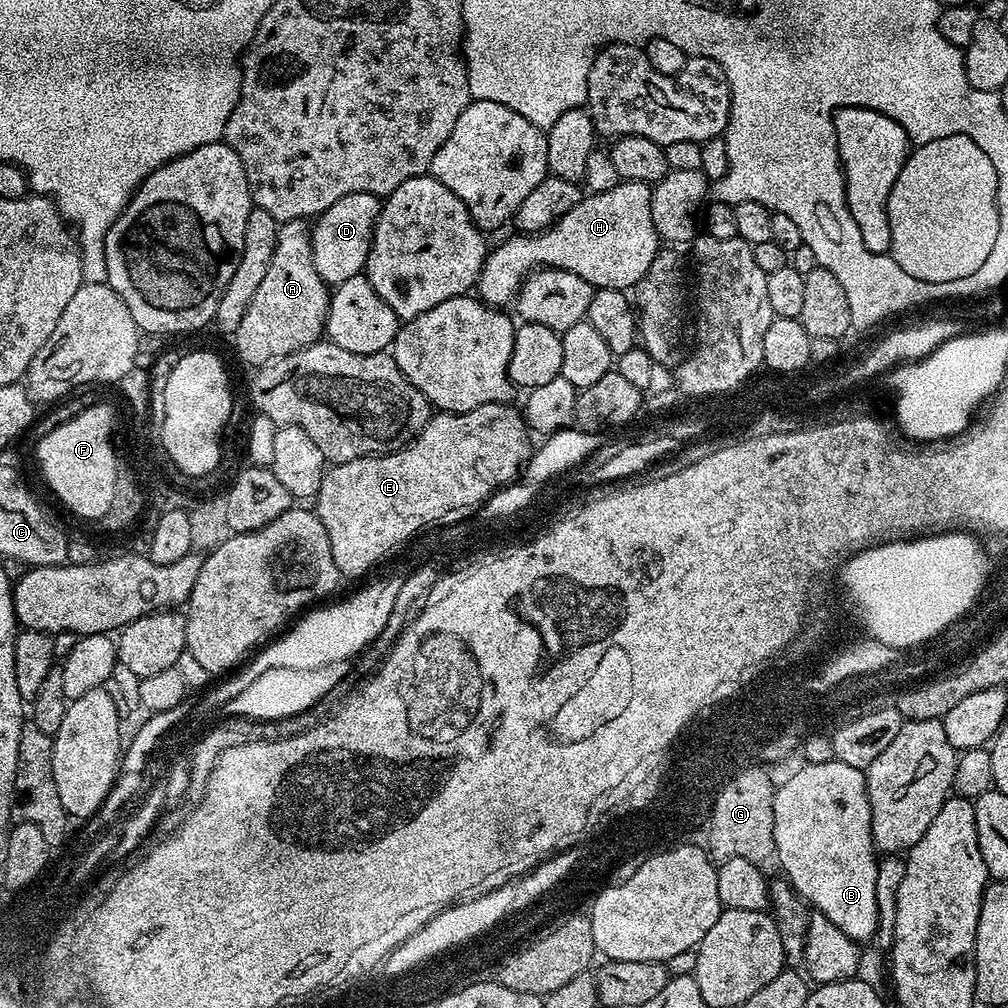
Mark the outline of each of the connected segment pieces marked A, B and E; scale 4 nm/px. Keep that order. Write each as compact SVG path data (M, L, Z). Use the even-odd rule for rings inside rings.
M286 220L277 227L274 258L270 258L270 267L262 277L258 294L254 294L250 306L246 306L246 314L242 314L242 322L238 322L238 330L234 334L236 352L244 364L256 364L255 366L270 364L274 360L280 360L283 356L289 356L315 344L325 335L330 288L320 277L312 261L310 228L306 225L304 220Z
M837 759L821 764L804 764L781 788L779 785L775 789L772 801L774 802L774 842L776 843L774 856L777 861L780 859L780 864L784 867L785 872L783 875L788 883L804 897L805 901L815 911L821 912L826 918L830 918L830 922L834 922L834 926L838 926L838 930L842 930L851 940L857 942L871 941L876 935L876 927L878 926L878 902L876 901L878 856L872 843L872 811L868 801L868 782L865 773L854 766L846 766L846 762Z
M505 402L483 404L465 412L440 412L433 415L426 427L397 452L363 456L331 465L324 473L322 486L316 491L314 511L322 526L326 526L334 566L359 570L366 562L376 560L376 555L386 545L394 543L394 538L407 535L417 522L424 524L427 518L436 524L436 516L444 516L444 512L452 512L452 508L460 508L460 504L481 500L488 488L496 488L496 483L519 477L530 459L530 433L521 409L512 406Z

